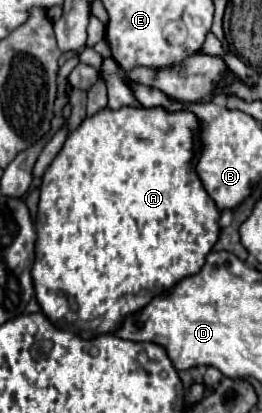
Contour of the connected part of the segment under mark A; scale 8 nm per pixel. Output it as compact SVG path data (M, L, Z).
M124 106L120 110L104 108L104 110L96 112L94 116L86 118L76 130L70 132L70 136L66 138L62 150L56 154L56 158L52 160L52 164L48 166L48 170L42 176L40 204L38 204L35 219L37 239L35 244L35 261L34 266L32 266L32 280L34 280L35 298L38 298L38 304L40 304L42 312L52 322L66 322L66 324L70 324L76 318L80 318L80 320L100 318L98 332L100 334L114 332L120 326L120 320L126 314L138 312L154 296L166 292L176 282L180 282L184 276L192 276L192 274L200 272L200 268L206 262L208 252L212 250L212 246L218 240L218 234L220 234L220 228L218 228L220 212L218 212L216 204L210 200L210 196L206 194L198 174L190 176L192 160L194 160L194 134L196 134L198 128L200 128L200 122L198 122L196 114L192 114L188 110L168 112L162 106L154 106L154 108Z

